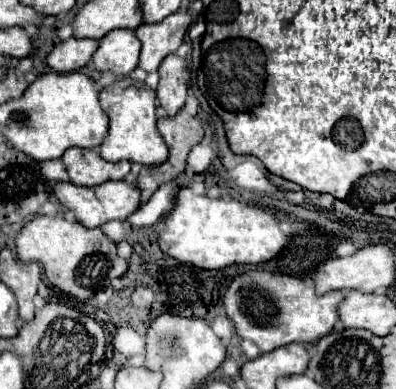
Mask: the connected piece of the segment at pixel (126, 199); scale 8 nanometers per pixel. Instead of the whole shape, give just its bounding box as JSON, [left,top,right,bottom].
[53,180,141,228]

